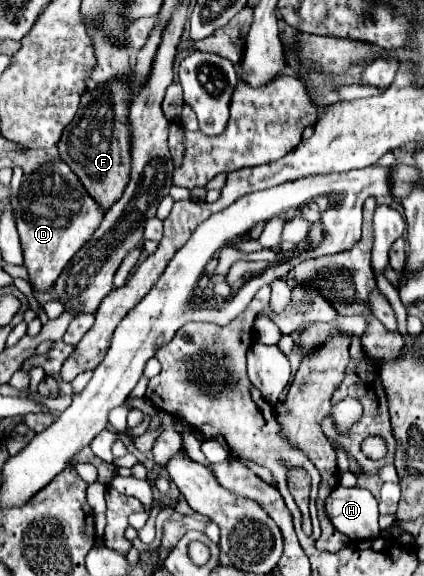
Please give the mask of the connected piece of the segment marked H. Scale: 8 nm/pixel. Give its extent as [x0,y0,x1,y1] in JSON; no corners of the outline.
[325,486,381,540]

